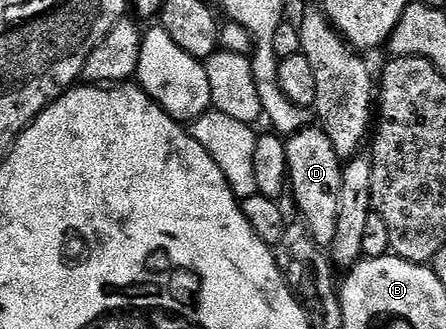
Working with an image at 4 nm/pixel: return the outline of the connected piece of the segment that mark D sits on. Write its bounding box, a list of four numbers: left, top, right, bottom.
[285,128,369,272]

